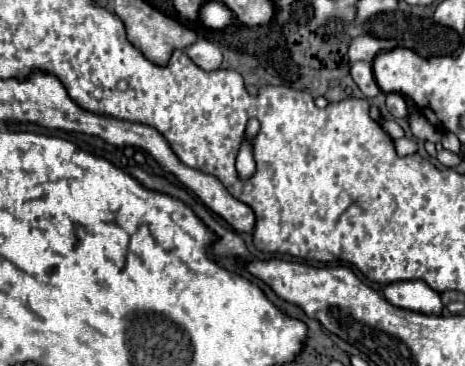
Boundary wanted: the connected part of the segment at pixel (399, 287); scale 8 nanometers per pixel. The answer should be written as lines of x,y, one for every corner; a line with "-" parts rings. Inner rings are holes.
394,281
384,285
382,293
396,307
426,313
426,315
442,313
440,295
432,291
424,281

